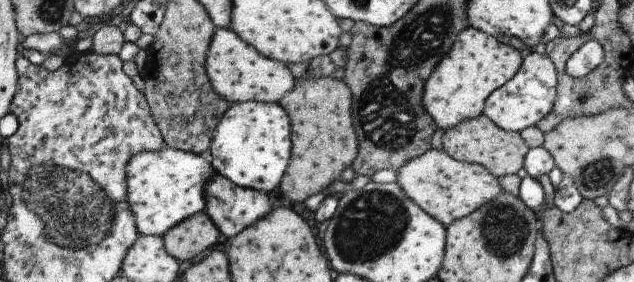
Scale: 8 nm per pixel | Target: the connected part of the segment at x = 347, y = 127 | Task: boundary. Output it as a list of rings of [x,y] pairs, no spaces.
[[[306,77],[295,79],[292,88],[278,99],[277,103],[286,111],[290,121],[290,158],[278,184],[281,194],[289,201],[302,202],[311,194],[321,192],[332,181],[338,180],[340,173],[354,160],[357,136],[352,124],[350,98],[350,89],[343,80],[332,77]]]

